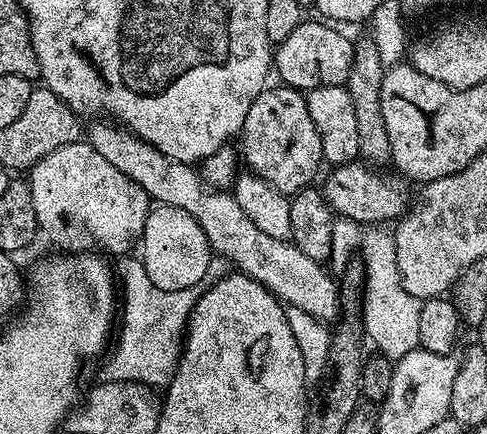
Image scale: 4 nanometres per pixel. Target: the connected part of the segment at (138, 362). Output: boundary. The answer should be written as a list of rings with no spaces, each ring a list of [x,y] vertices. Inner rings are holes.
[[[127,254],[115,264],[115,272],[121,293],[121,313],[109,359],[103,366],[102,377],[106,381],[137,382],[152,388],[165,388],[179,365],[187,322],[200,296],[217,283],[229,270],[226,259],[213,256],[205,276],[189,288],[165,290],[157,288],[149,280],[142,259]]]

